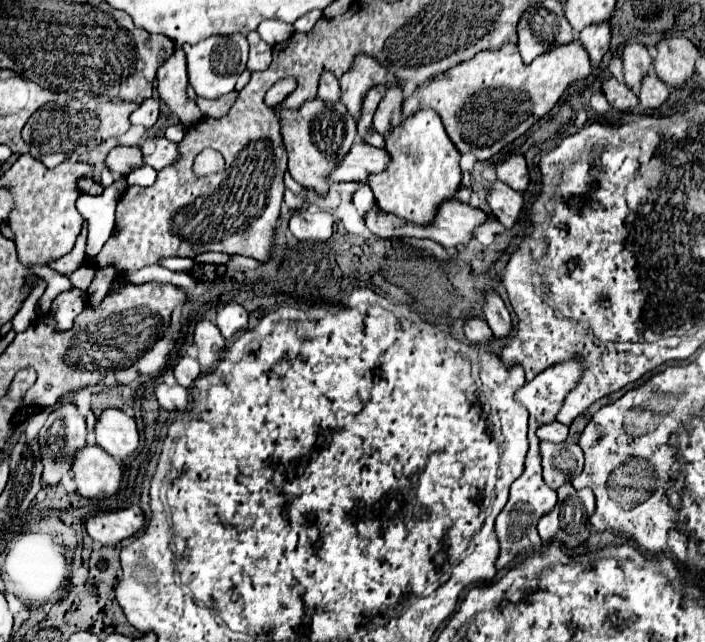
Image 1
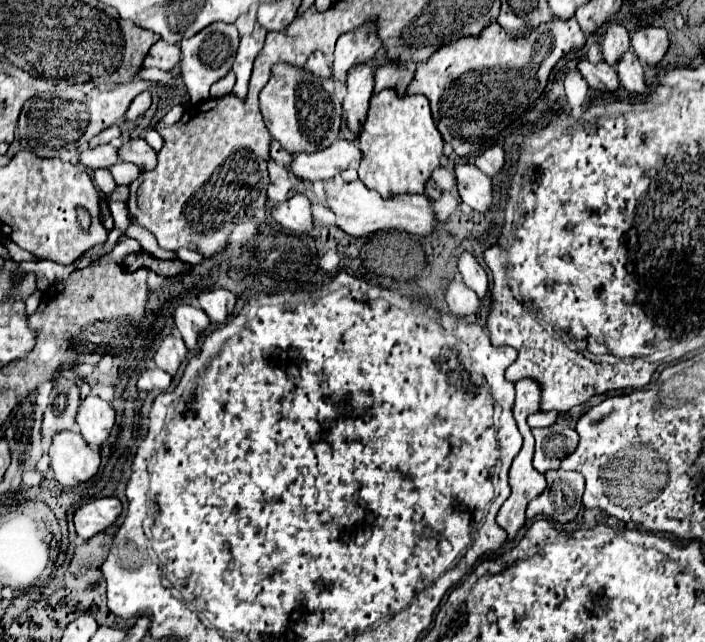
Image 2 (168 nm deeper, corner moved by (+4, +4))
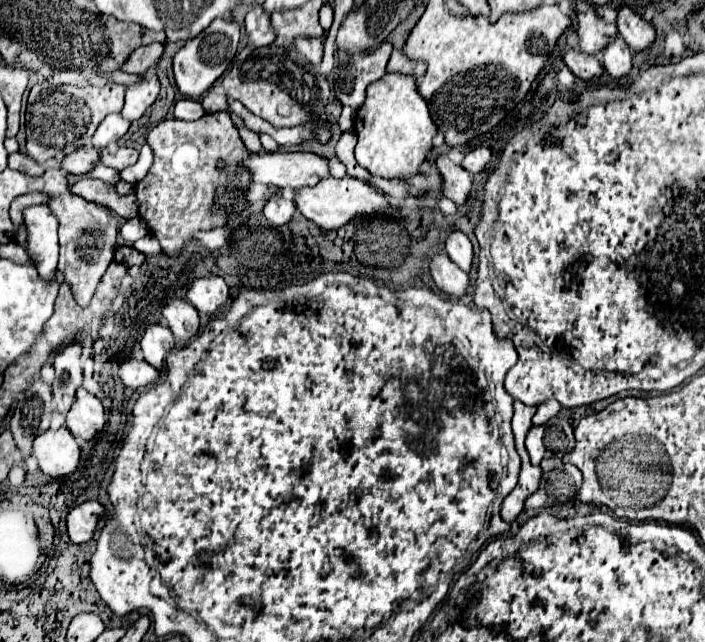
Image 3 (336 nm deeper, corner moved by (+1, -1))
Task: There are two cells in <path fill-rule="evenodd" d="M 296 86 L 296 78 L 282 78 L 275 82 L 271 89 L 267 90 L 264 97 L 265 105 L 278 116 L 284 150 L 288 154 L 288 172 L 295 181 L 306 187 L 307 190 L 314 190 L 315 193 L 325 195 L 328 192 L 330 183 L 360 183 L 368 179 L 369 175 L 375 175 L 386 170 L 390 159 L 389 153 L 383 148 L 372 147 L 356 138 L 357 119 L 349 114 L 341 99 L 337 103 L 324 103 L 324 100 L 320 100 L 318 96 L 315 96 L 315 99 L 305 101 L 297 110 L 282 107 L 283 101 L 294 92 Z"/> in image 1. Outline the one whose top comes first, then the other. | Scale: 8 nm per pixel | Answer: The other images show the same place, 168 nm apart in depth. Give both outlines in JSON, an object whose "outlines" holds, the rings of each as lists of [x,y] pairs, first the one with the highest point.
{"outlines":[[[[282,78],[267,90],[264,102],[278,116],[284,150],[288,154],[289,174],[307,190],[325,195],[330,186],[329,173],[341,163],[356,139],[357,119],[349,114],[341,99],[337,103],[324,103],[315,96],[297,110],[282,107],[283,101],[294,92],[296,86],[296,78]]],[[[356,138],[341,163],[329,173],[328,180],[330,183],[360,183],[369,175],[386,170],[389,159],[389,153],[383,148],[372,147]]]]}

